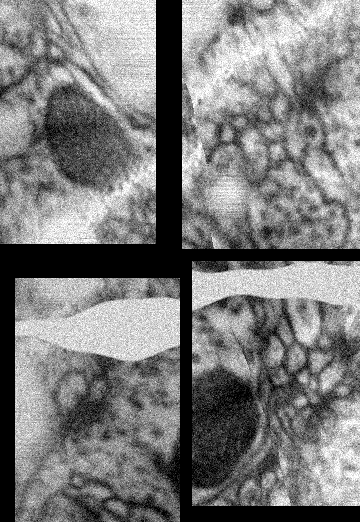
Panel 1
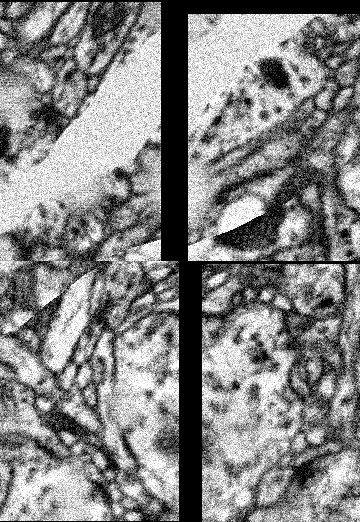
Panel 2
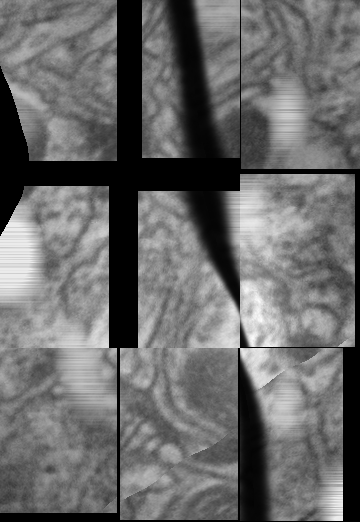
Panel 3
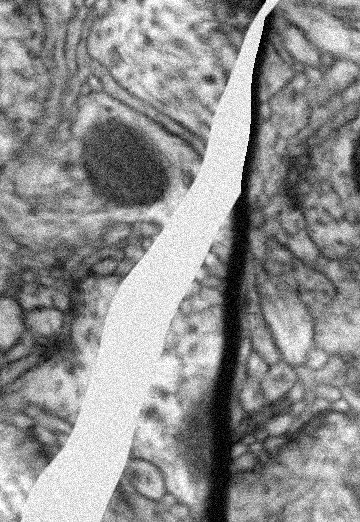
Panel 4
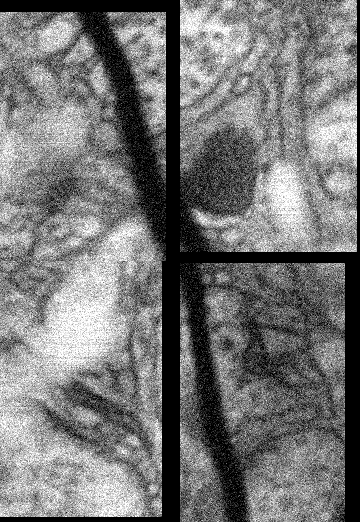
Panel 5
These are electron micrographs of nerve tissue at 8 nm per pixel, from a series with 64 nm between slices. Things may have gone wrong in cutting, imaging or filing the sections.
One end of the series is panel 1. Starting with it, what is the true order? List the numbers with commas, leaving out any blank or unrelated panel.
1, 3, 4, 5, 2

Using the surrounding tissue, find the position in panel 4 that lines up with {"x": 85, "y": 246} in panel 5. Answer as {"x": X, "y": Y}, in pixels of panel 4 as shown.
{"x": 278, "y": 243}

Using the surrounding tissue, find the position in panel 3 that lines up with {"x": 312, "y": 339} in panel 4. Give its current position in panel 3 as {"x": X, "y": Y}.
{"x": 86, "y": 336}

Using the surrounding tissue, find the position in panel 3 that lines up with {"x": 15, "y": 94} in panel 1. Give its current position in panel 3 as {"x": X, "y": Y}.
{"x": 311, "y": 129}

